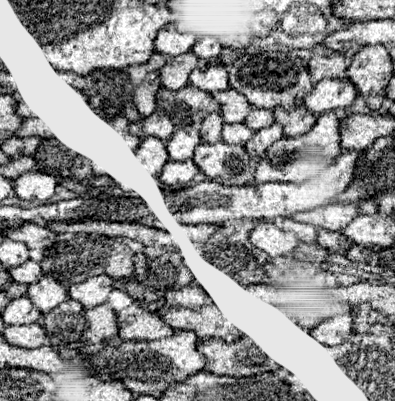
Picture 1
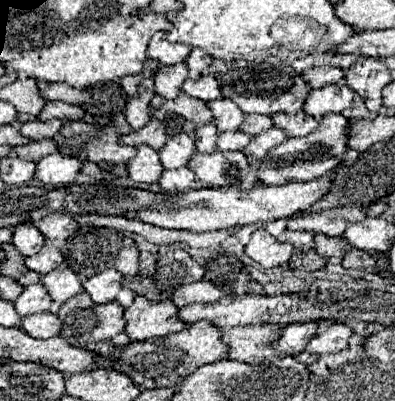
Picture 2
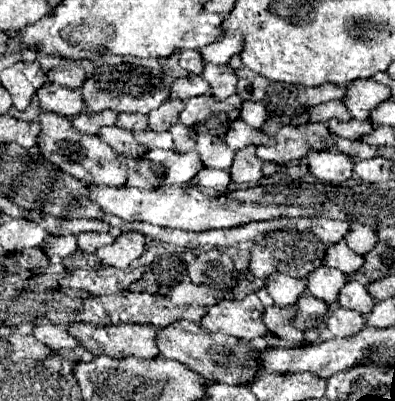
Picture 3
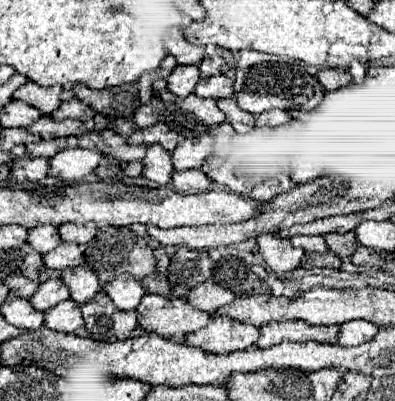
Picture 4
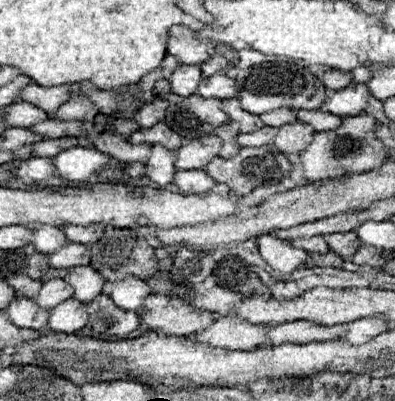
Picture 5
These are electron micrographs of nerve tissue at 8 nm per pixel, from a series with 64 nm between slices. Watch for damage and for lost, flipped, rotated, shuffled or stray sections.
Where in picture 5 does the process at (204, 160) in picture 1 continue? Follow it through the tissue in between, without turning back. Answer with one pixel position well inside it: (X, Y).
(255, 167)

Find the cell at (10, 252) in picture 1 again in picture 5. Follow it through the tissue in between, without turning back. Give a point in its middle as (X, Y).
(48, 239)

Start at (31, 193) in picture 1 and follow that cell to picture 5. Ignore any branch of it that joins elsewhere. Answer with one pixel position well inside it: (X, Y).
(77, 164)

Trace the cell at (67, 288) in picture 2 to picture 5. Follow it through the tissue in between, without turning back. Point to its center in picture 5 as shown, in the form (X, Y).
(88, 284)

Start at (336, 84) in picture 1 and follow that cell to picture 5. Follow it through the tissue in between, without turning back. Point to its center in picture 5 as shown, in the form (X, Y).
(352, 102)

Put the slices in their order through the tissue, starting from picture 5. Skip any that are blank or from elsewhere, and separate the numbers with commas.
5, 4, 3, 2, 1

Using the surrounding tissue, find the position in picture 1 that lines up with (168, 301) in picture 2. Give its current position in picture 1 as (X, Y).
(165, 304)

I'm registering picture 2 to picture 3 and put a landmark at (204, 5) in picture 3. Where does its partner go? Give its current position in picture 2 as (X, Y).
(190, 5)

